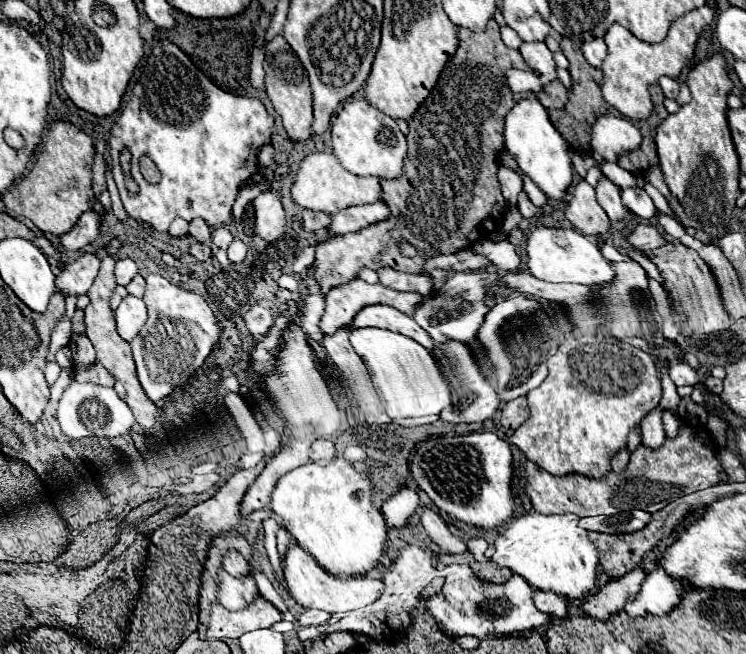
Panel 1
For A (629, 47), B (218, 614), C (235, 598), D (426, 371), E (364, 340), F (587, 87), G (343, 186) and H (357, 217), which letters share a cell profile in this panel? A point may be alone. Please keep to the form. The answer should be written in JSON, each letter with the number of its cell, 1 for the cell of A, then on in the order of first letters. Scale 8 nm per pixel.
{"A":1,"B":2,"C":3,"D":4,"E":4,"F":5,"G":6,"H":7}

